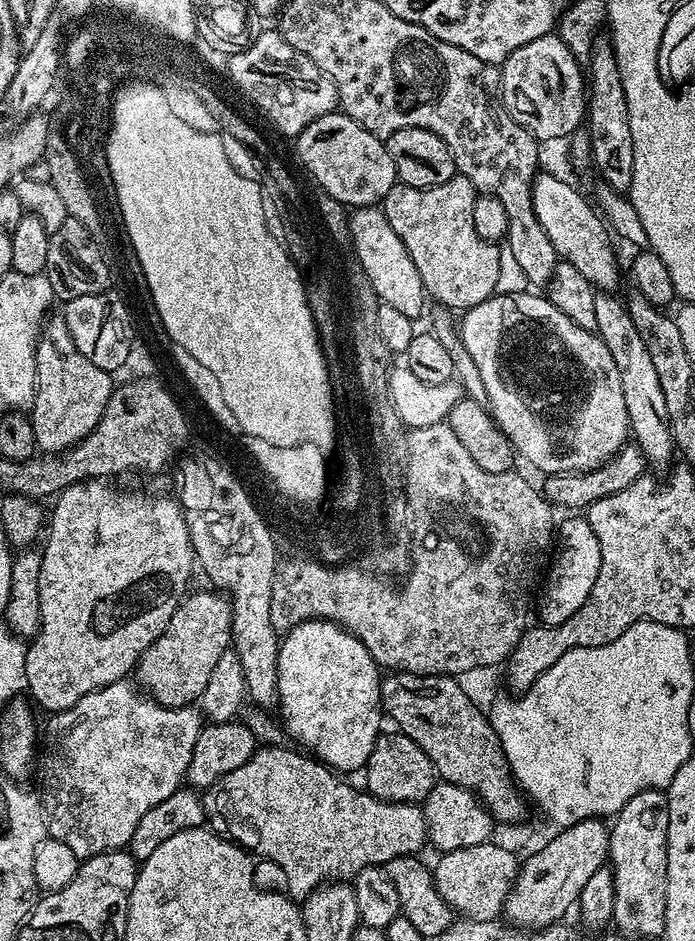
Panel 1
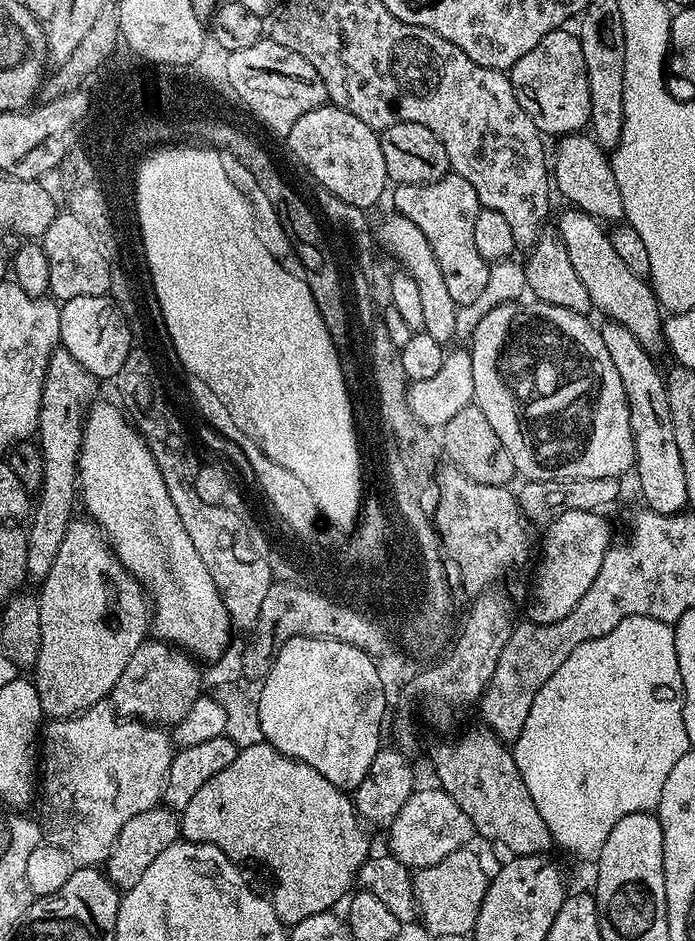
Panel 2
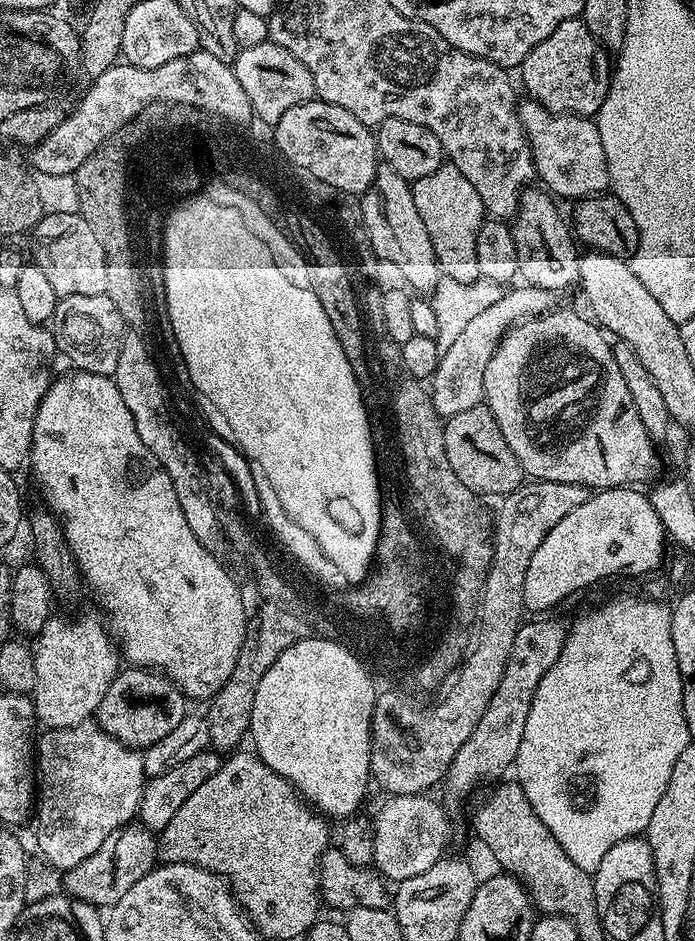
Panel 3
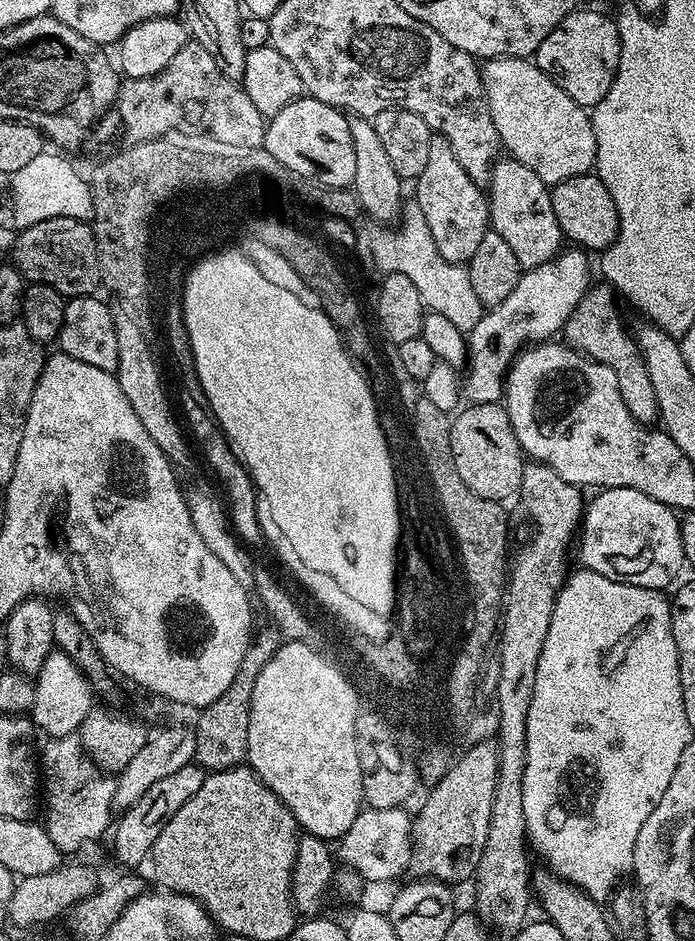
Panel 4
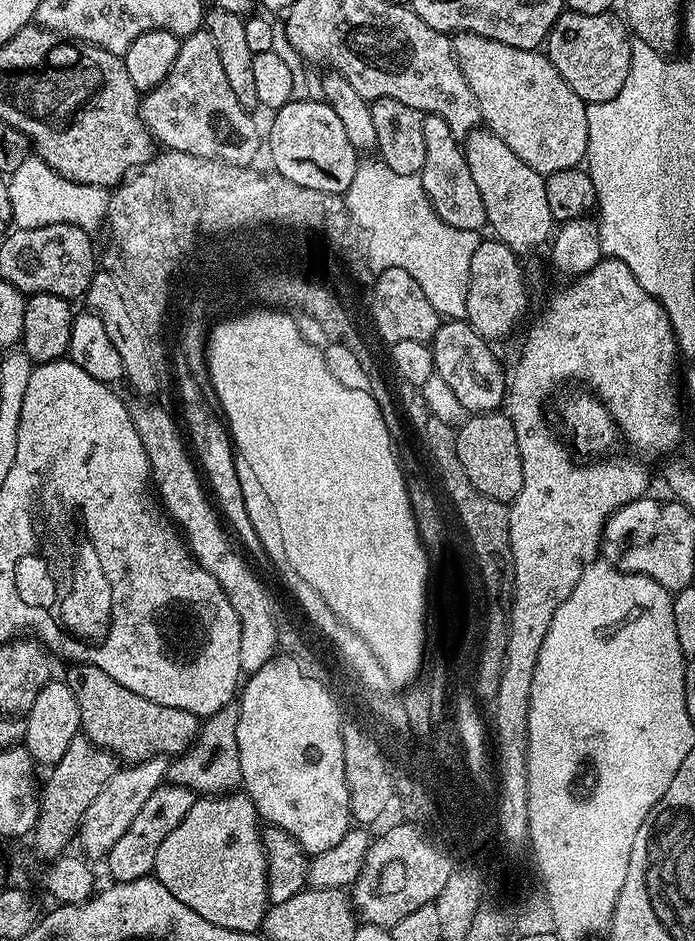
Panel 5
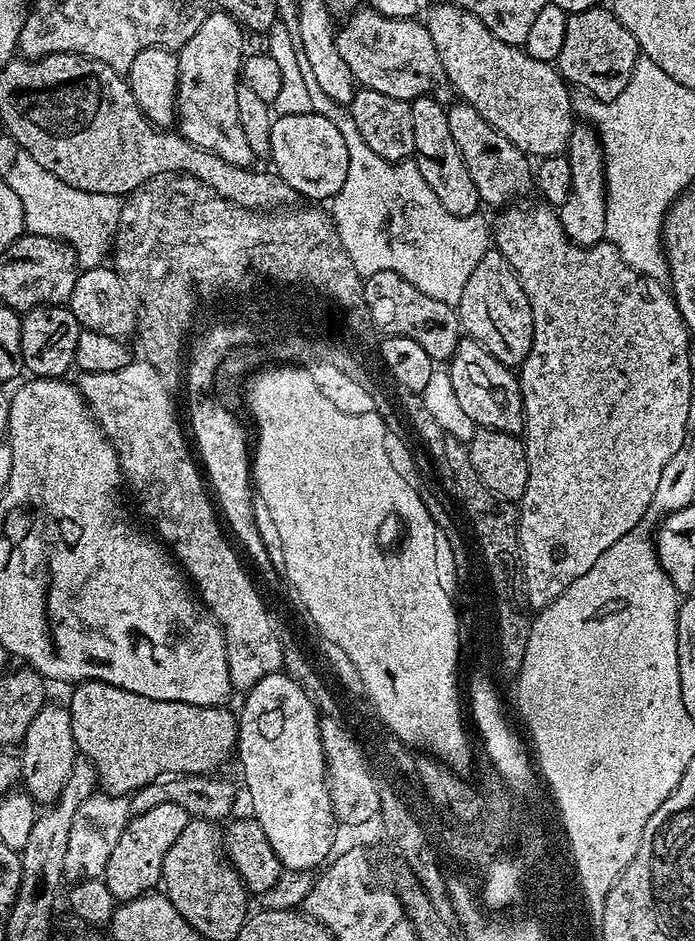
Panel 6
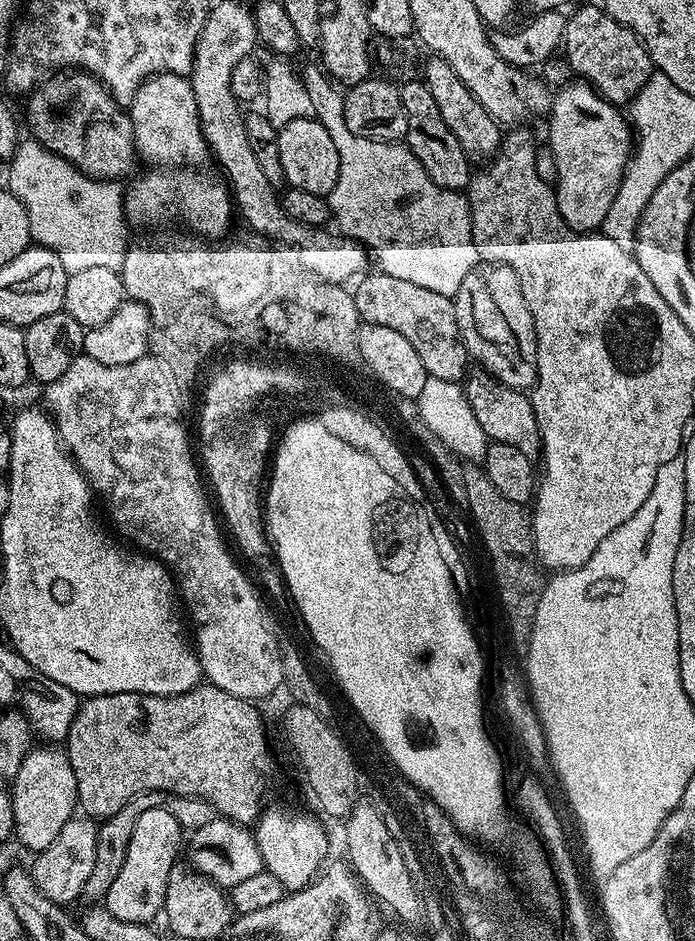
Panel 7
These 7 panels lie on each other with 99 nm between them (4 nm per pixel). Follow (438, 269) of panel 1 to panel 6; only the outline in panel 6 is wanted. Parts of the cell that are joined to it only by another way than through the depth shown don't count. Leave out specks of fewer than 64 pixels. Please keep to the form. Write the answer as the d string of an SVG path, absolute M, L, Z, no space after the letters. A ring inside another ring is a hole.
M435 95L419 96L411 101L414 114L414 163L426 178L426 186L438 194L438 202L446 206L452 214L474 216L481 211L482 201L478 194L478 186L470 178L470 170L466 170L466 162L462 158L462 150L458 150L458 142L450 135L448 108L436 101Z

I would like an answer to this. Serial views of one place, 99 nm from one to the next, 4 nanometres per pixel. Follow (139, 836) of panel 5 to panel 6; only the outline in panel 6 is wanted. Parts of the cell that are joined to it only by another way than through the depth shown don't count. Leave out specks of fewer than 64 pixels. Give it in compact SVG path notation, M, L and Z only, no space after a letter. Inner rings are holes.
M159 804L129 819L122 838L118 838L113 852L110 853L110 862L106 862L103 874L103 879L108 881L110 894L117 902L145 896L160 884L166 850L170 850L182 830L186 830L189 819L188 811L173 804Z

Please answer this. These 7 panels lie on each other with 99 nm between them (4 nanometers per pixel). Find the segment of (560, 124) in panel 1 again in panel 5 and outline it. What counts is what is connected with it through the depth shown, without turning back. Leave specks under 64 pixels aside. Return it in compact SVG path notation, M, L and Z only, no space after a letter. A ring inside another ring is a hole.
M565 10L548 32L546 55L548 61L562 74L566 86L578 94L584 103L610 102L622 90L626 74L630 74L630 54L633 37L630 29L615 11L602 14L582 14Z

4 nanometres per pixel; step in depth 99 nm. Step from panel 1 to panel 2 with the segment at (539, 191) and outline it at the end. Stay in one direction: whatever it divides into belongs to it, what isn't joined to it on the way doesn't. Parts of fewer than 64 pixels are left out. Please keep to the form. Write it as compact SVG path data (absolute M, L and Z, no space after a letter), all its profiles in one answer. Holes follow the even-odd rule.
M567 210L560 216L559 243L568 255L568 266L571 275L582 286L586 286L586 294L590 294L593 309L598 313L605 312L607 319L613 324L626 326L638 342L650 353L660 354L665 351L664 321L660 301L652 291L651 283L645 277L634 274L626 262L622 262L622 254L614 250L611 235L605 225L595 216L579 210Z

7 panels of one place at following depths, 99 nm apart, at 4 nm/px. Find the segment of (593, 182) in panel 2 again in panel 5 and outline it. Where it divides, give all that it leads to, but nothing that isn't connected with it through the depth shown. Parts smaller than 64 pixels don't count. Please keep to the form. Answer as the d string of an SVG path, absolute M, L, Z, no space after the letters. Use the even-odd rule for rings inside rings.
M472 32L451 37L458 66L474 90L481 121L526 166L541 174L574 168L585 163L588 154L586 110L588 105L554 70L540 50L518 50L494 38L482 38Z

